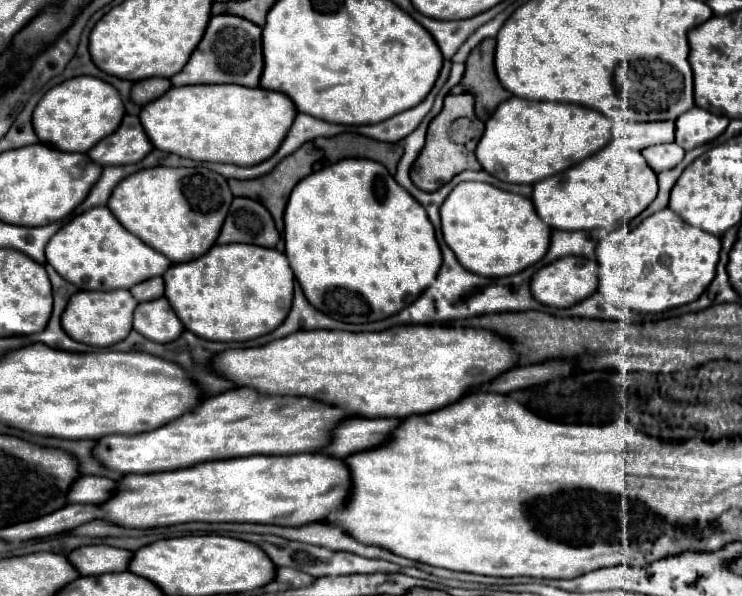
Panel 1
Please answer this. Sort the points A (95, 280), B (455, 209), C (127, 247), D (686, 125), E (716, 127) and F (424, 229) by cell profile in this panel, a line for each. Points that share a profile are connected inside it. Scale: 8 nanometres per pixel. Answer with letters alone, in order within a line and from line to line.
A C
B
D E
F

